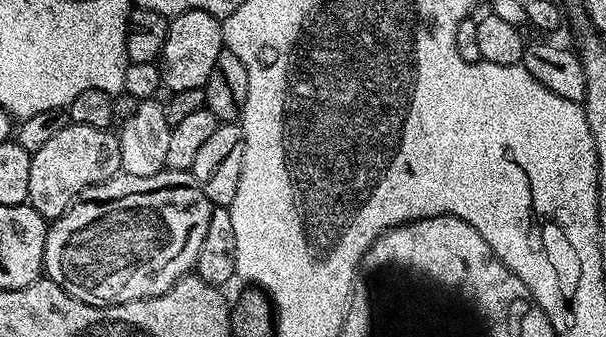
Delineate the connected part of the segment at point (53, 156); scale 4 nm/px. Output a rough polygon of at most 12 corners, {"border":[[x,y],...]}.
{"border":[[69,122],[32,153],[27,202],[52,222],[120,172],[110,129]]}

